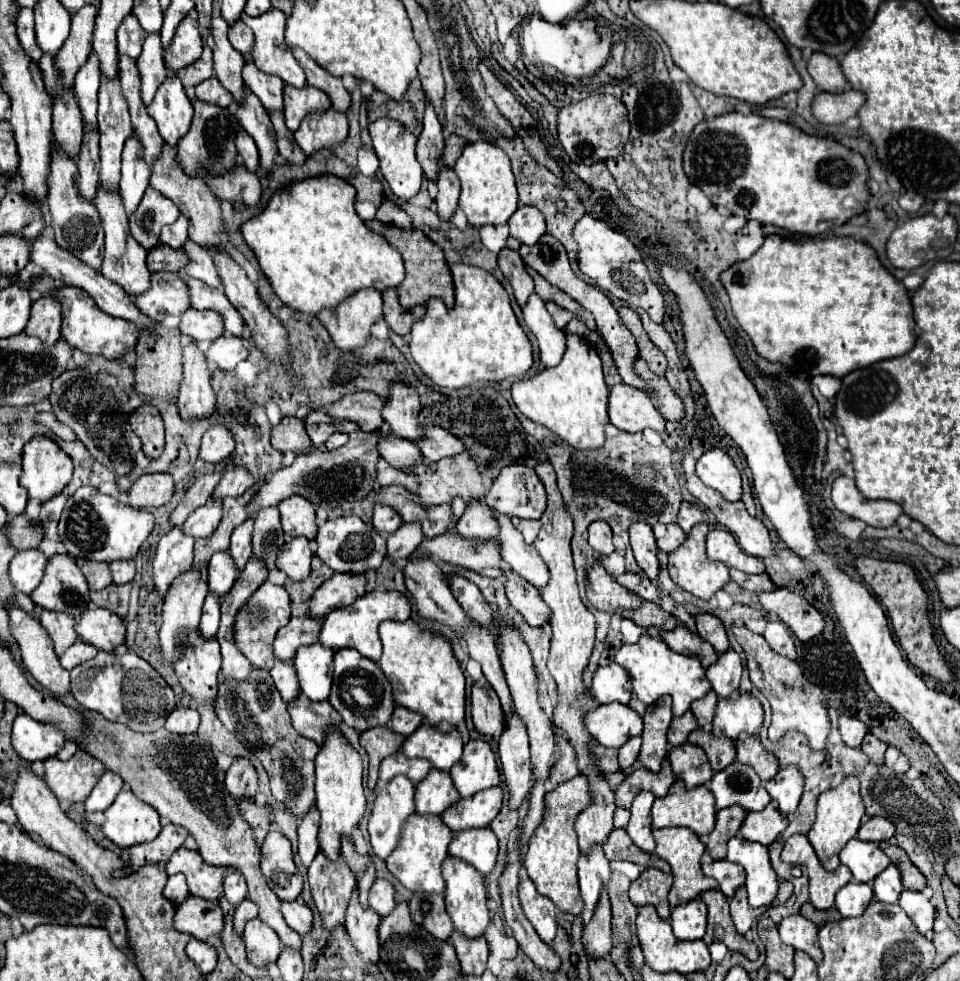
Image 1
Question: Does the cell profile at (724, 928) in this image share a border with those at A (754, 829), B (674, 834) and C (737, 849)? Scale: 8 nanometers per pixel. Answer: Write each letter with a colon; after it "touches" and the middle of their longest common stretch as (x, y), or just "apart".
A: apart
B: touches (708, 889)
C: apart

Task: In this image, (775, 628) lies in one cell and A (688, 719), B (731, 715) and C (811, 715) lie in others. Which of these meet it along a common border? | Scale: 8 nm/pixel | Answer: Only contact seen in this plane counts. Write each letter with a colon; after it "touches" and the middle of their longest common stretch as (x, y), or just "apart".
A: apart
B: apart
C: touches (776, 651)

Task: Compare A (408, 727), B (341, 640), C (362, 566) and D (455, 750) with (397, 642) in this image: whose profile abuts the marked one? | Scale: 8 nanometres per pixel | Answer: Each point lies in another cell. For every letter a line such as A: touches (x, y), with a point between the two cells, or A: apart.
A: touches (412, 710)
B: touches (379, 635)
C: apart
D: touches (440, 723)

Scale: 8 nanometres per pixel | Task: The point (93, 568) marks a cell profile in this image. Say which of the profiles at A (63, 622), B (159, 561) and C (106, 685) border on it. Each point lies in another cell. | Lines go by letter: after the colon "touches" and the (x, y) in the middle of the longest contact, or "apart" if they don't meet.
A: apart
B: apart
C: apart

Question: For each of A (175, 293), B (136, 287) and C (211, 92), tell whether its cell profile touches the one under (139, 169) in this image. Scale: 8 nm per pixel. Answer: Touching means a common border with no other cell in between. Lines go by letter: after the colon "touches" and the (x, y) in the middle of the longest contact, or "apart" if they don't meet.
A: apart
B: touches (123, 205)
C: apart

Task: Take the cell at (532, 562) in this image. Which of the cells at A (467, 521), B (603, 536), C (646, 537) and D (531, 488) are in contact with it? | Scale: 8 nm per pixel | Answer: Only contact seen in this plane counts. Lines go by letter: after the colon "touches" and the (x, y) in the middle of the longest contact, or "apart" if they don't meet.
A: touches (497, 524)
B: apart
C: apart
D: touches (503, 513)

